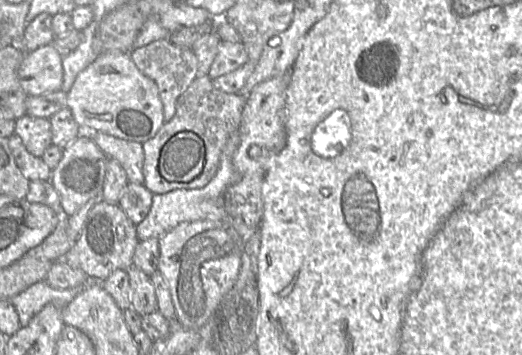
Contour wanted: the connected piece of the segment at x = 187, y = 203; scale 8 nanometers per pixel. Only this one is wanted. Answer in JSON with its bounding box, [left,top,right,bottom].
[136,186,228,241]

